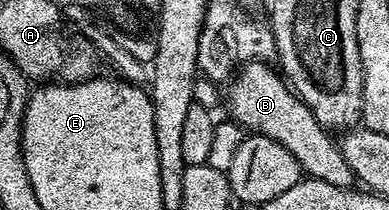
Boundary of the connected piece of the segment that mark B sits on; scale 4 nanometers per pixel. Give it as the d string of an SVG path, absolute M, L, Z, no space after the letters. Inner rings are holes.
M264 61L245 63L228 85L228 111L232 114L229 116L245 132L265 135L290 149L305 176L330 181L330 185L339 187L353 186L352 170L346 165L346 157L340 152L337 140L331 139L333 136L317 121L312 110L300 100L275 66Z

